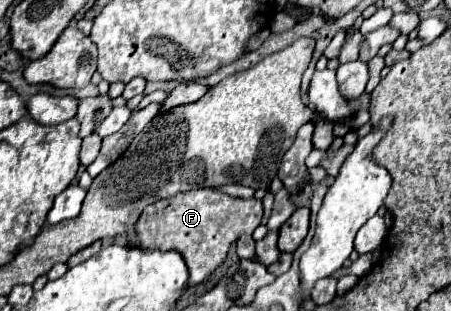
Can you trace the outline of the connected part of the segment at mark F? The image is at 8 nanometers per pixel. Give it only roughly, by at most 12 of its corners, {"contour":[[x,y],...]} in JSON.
{"contour":[[198,188],[148,206],[138,246],[178,250],[200,284],[262,202]]}

